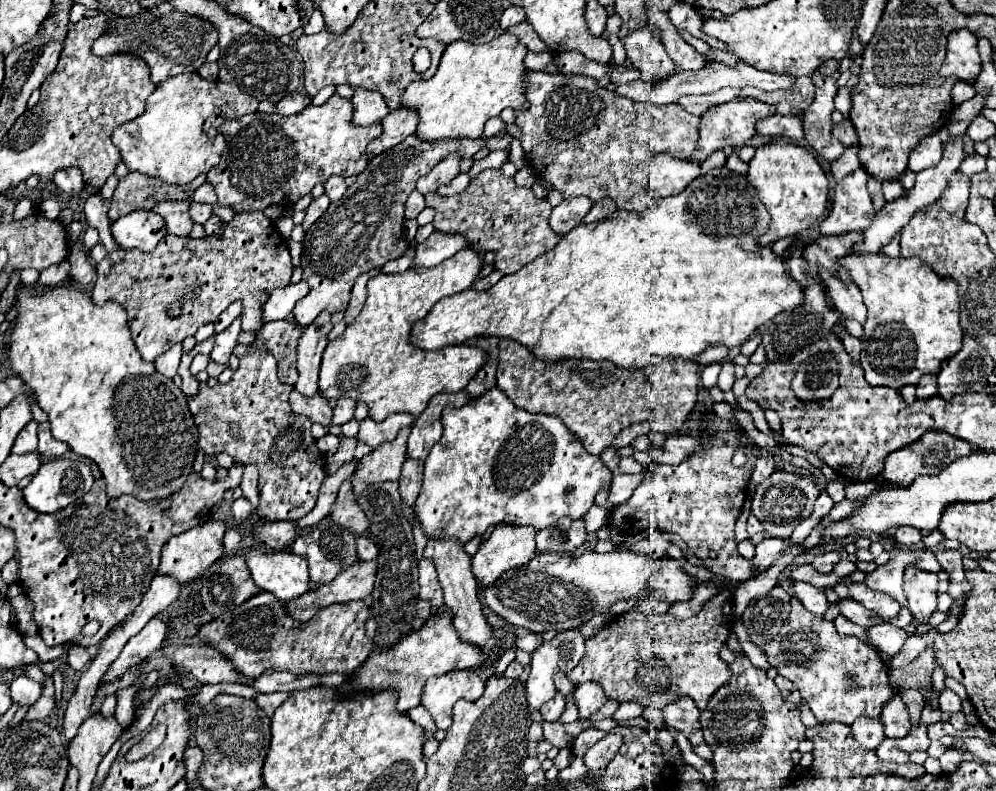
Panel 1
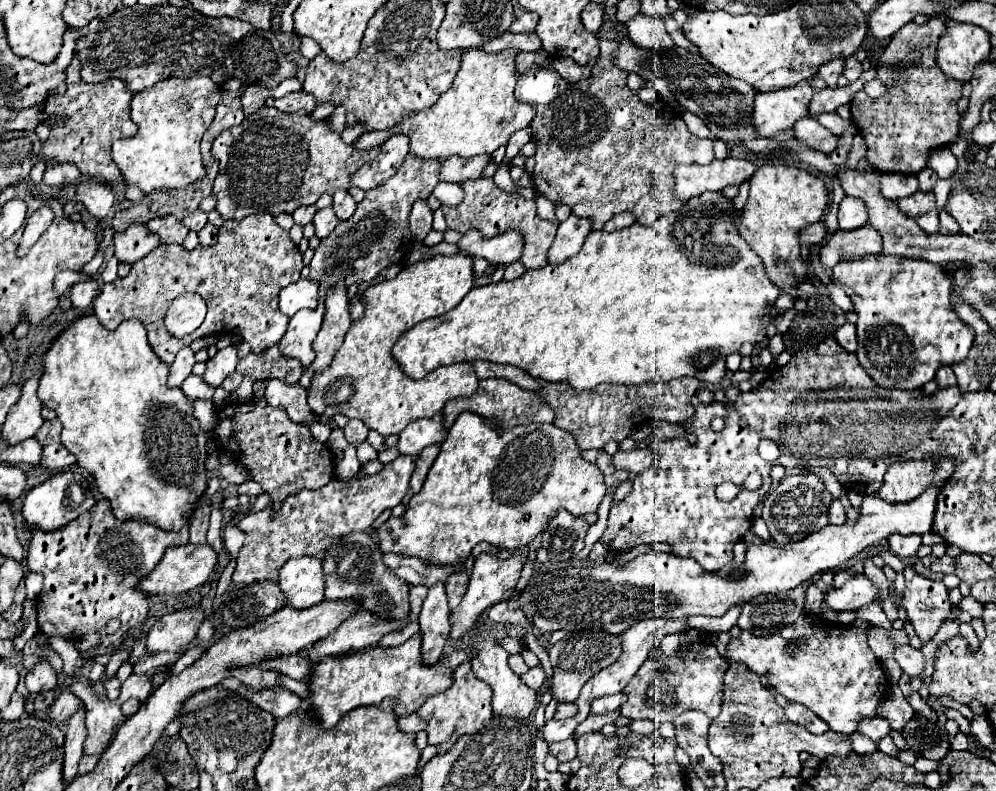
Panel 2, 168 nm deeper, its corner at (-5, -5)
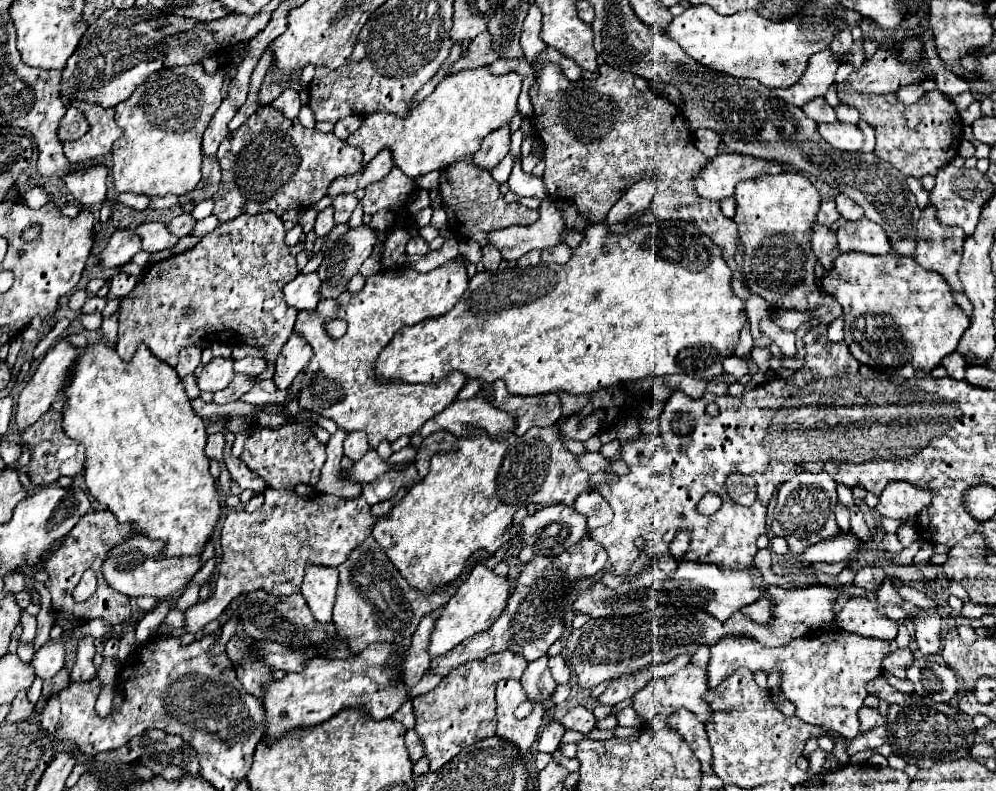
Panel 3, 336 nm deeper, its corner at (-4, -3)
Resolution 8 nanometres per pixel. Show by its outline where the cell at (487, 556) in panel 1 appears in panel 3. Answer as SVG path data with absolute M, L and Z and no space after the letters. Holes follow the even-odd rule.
M477 563L469 575L469 579L459 587L457 595L453 595L447 605L443 607L443 613L435 621L431 641L429 641L429 655L439 657L449 653L453 647L463 643L465 639L473 637L475 633L481 633L483 629L489 629L499 613L503 613L503 605L507 605L507 597L511 593L511 581L507 577L497 577L491 569Z

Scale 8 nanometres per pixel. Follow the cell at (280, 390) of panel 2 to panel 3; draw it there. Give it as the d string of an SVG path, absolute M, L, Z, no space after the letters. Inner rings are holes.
M257 379L253 383L253 387L241 397L241 401L251 403L251 405L267 405L267 403L285 403L287 401L289 391L285 389L283 393L279 393L279 389L275 389L273 381L261 381Z

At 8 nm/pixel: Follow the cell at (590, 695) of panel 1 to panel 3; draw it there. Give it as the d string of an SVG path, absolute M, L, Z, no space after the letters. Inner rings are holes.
M649 667L645 671L639 671L639 673L623 675L623 677L619 677L619 679L609 683L605 693L599 697L599 703L601 705L615 705L615 703L619 703L623 699L631 699L653 677L655 677L655 669L653 667Z

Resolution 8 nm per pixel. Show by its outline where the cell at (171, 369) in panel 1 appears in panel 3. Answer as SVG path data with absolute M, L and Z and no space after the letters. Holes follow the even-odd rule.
M191 345L179 353L179 365L175 367L175 371L183 379L185 375L191 375L199 363L201 363L201 349L197 345Z

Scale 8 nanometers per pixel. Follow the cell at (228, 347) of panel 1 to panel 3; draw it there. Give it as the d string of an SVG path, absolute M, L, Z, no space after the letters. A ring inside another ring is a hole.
M215 357L209 365L203 367L201 375L197 377L197 387L199 387L201 391L211 391L211 393L215 393L215 391L225 389L225 387L231 383L233 375L235 375L235 373L233 373L233 359L231 359L231 357L229 357L229 359L219 359L219 357Z

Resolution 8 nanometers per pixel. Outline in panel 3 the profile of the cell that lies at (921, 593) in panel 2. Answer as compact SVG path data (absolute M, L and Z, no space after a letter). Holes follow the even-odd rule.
M921 611L919 617L913 619L915 623L915 641L917 649L923 655L933 655L941 651L941 615Z

